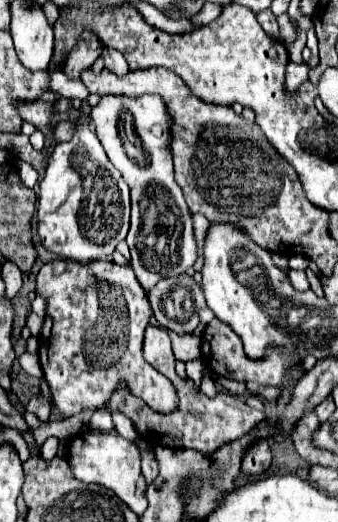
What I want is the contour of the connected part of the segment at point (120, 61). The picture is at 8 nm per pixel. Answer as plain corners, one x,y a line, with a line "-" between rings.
106,48
104,54
105,67
117,76
124,76
129,72
129,66
122,52
116,52
114,48

